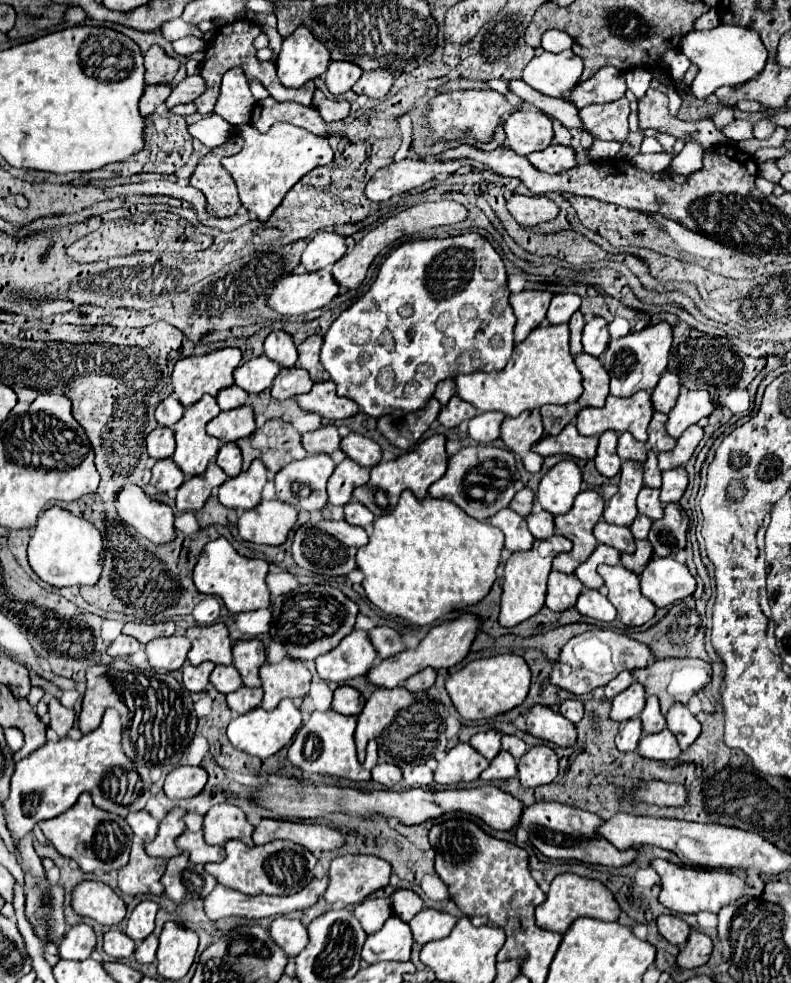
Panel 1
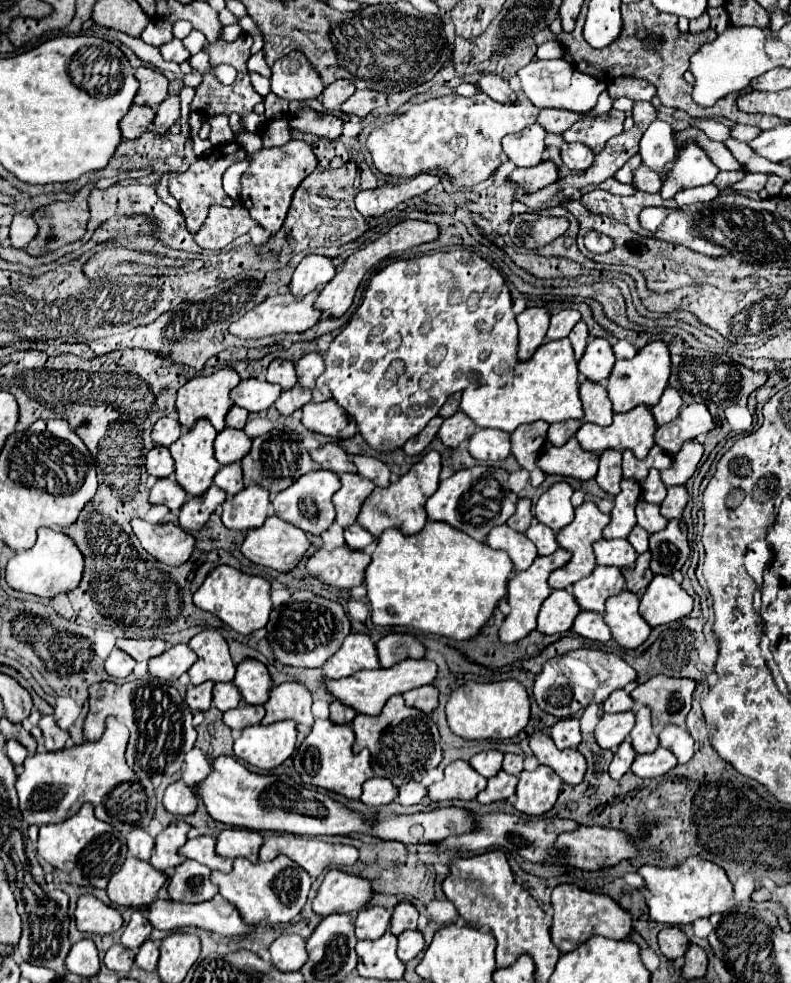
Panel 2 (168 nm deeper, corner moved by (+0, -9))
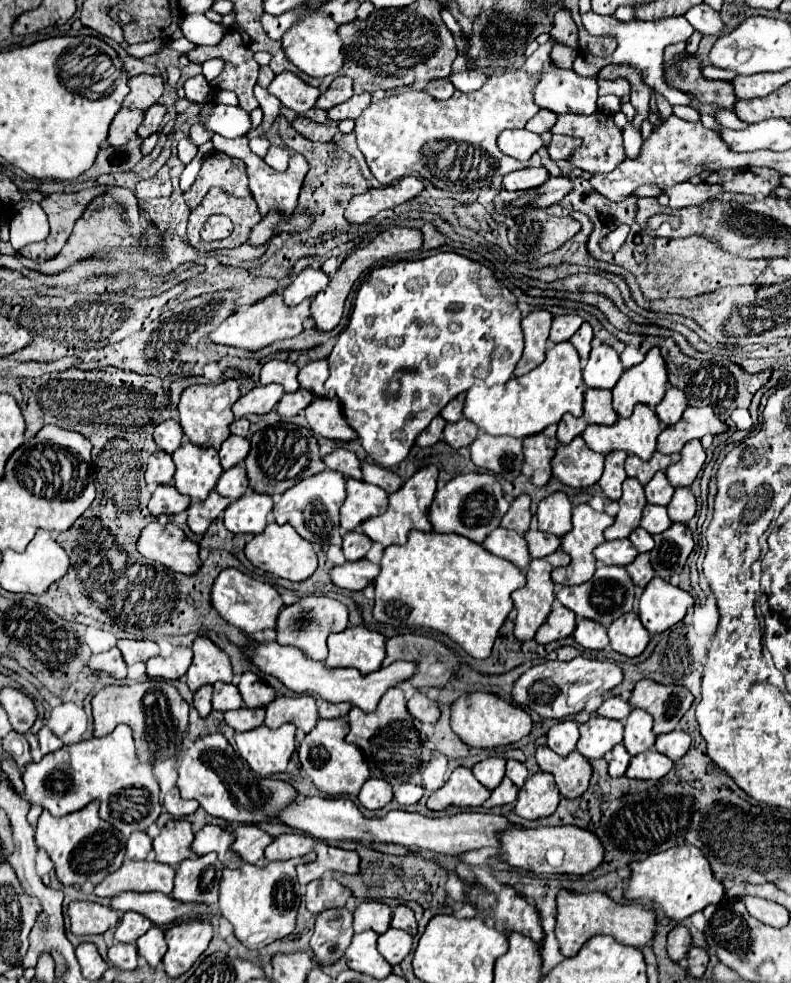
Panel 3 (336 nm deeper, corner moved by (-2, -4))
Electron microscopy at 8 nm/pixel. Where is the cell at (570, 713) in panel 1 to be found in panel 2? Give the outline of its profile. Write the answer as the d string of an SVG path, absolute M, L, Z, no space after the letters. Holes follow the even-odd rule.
M571 717L571 719L559 719L551 727L551 739L555 741L557 749L577 749L577 745L581 743L579 721L575 717Z

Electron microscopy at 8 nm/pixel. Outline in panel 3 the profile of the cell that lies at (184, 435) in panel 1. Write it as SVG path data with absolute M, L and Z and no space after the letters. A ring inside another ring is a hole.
M187 440L175 450L173 460L177 466L173 486L181 494L191 496L191 500L195 502L207 498L223 472L215 448L195 446Z

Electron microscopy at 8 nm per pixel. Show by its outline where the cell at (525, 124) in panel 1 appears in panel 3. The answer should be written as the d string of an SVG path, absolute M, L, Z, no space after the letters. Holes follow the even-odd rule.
M521 128L521 130L503 130L497 138L497 144L501 152L513 156L515 160L527 162L543 146L543 140L539 134Z

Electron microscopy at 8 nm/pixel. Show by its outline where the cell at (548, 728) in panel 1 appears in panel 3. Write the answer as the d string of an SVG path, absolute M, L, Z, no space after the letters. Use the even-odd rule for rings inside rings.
M537 746L535 758L539 770L551 772L555 776L561 796L577 798L587 790L591 778L591 764L585 756L579 756L579 752L571 752L569 756L559 756L551 752L551 748L547 746Z

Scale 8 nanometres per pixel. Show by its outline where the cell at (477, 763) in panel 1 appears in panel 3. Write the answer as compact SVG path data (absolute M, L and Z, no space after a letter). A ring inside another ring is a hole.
M459 766L451 772L449 780L429 796L427 806L431 810L445 810L451 804L457 808L481 806L489 798L489 794L491 792L483 788L483 784L479 784L469 768Z

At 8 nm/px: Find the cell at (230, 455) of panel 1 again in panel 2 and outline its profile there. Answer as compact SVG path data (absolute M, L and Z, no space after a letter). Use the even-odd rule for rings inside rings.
M233 463L233 465L225 465L219 469L219 473L215 475L215 485L221 487L227 495L235 495L243 489L243 475L241 475L241 465Z

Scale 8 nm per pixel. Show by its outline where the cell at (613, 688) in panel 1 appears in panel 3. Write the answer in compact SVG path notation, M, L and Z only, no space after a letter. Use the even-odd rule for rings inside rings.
M609 696L597 710L599 716L613 718L613 720L623 720L629 716L629 712L631 712L631 704L621 696Z

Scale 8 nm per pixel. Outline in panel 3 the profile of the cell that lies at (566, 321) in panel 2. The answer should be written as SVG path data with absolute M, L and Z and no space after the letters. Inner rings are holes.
M563 314L563 316L555 316L553 326L551 326L551 342L565 342L569 340L577 330L579 324L583 324L583 318L579 314Z

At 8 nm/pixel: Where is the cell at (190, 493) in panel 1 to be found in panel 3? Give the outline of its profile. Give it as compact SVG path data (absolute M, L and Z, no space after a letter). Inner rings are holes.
M211 490L207 500L203 502L191 502L187 508L187 526L195 532L195 534L203 534L207 530L207 526L227 508L229 500L225 496L219 496L219 492Z

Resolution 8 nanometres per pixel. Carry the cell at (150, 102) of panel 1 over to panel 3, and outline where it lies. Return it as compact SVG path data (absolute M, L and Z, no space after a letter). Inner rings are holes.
M121 108L117 112L117 116L111 122L109 128L109 144L111 146L121 146L127 144L127 140L137 136L137 128L143 122L143 112L139 110L129 110L129 108Z

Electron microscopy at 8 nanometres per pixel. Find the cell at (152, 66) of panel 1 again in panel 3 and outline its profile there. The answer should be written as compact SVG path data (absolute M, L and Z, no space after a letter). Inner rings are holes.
M139 74L129 80L131 92L125 96L123 106L127 108L137 108L137 110L147 110L163 94L163 78L161 76L151 76L151 74Z

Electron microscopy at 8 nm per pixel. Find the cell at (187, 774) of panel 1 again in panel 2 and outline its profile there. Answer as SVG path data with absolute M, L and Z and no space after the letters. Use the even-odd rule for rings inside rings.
M177 781L165 789L163 805L173 815L189 815L197 809L197 797L189 793L189 787L183 781Z

